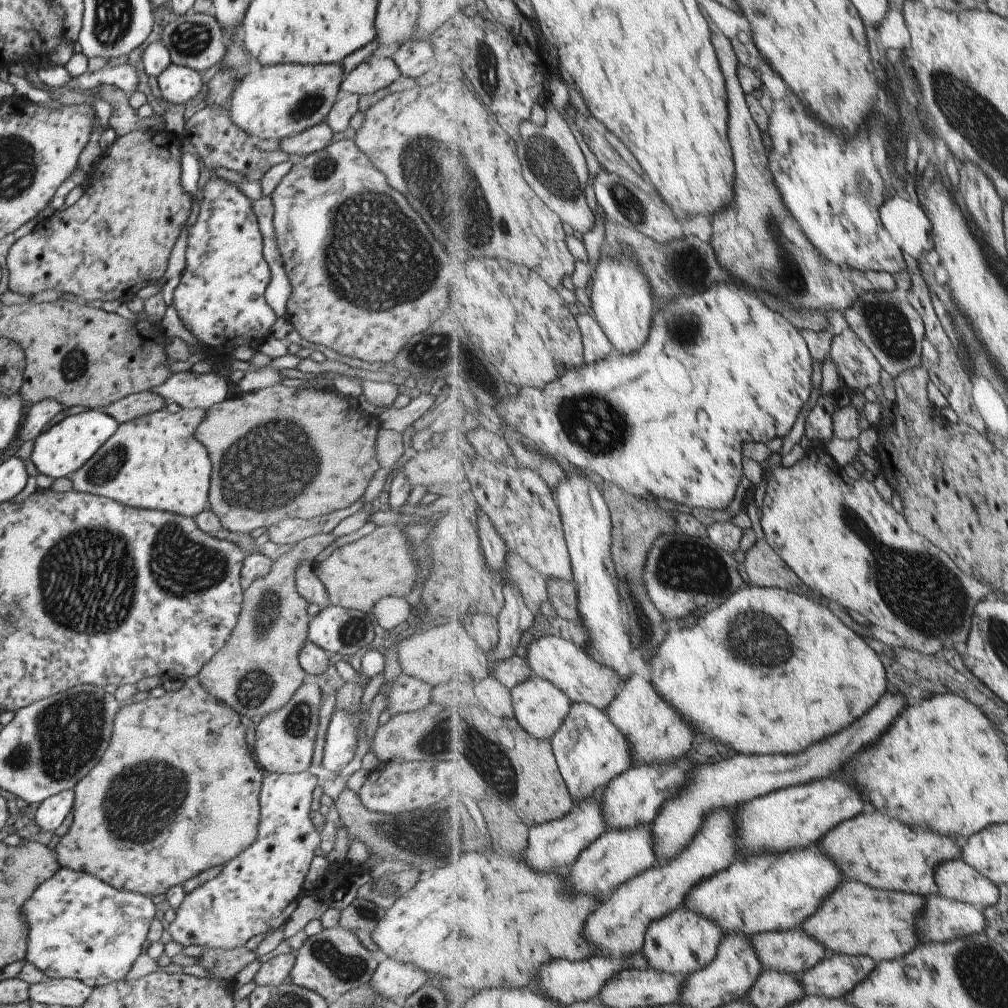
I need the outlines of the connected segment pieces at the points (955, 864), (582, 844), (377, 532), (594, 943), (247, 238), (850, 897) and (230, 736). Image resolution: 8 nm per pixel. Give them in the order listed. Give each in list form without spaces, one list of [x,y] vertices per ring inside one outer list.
[[[962,858],[942,862],[937,868],[936,881],[942,895],[986,910],[997,905],[1002,897],[998,884]]]
[[[600,794],[593,799],[586,798],[581,805],[575,803],[565,818],[530,827],[530,843],[525,854],[527,866],[537,872],[559,872],[563,866],[577,862],[581,852],[607,831]]]
[[[378,525],[359,540],[336,547],[328,557],[314,566],[314,573],[323,583],[331,605],[369,613],[374,604],[385,597],[405,596],[415,580],[416,565],[409,554],[409,542],[399,526]]]
[[[715,812],[715,816],[707,818],[705,828],[699,832],[697,840],[687,848],[687,852],[683,852],[665,868],[651,868],[643,872],[641,876],[627,882],[627,886],[623,886],[623,890],[619,890],[619,894],[615,894],[611,902],[603,902],[603,906],[595,914],[591,914],[583,929],[583,936],[592,947],[600,951],[596,954],[610,959],[634,957],[646,945],[652,923],[673,914],[673,910],[679,910],[685,902],[685,896],[695,884],[729,868],[731,862],[737,862],[737,850],[739,848],[735,844],[735,824],[731,812]]]
[[[211,174],[203,190],[197,220],[186,240],[185,264],[173,292],[172,305],[183,328],[198,338],[202,346],[210,353],[229,355],[240,344],[257,348],[269,334],[269,326],[275,322],[276,316],[264,297],[270,272],[262,253],[262,236],[250,200],[233,186],[225,184],[223,179],[216,178]]]
[[[851,880],[841,881],[837,889],[824,898],[818,911],[800,926],[809,937],[821,943],[829,954],[871,957],[875,962],[891,961],[904,957],[919,944],[916,933],[916,920],[920,917],[926,898],[911,893],[882,891],[865,883]]]
[[[195,677],[167,685],[165,693],[157,698],[146,697],[139,702],[119,707],[114,714],[112,731],[103,756],[91,770],[80,778],[73,786],[74,799],[72,802],[73,821],[68,832],[62,836],[56,845],[54,855],[59,867],[67,867],[83,871],[106,882],[117,890],[128,890],[151,895],[164,893],[173,885],[181,885],[184,880],[191,878],[208,868],[230,861],[235,855],[246,850],[256,835],[258,823],[258,796],[263,776],[259,767],[253,761],[251,751],[245,741],[245,727],[239,721],[239,715],[227,703],[207,694]]]

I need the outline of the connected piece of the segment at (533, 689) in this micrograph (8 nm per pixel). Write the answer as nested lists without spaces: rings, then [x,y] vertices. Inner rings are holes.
[[[533,676],[518,684],[512,690],[514,718],[532,736],[539,740],[551,741],[555,733],[563,726],[566,716],[571,712],[573,702],[552,682]]]

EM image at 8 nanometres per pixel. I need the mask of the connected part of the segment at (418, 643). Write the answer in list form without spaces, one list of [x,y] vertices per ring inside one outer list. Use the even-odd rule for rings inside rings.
[[[441,624],[425,632],[413,634],[396,646],[397,662],[403,676],[423,681],[435,689],[445,683],[467,683],[473,685],[491,676],[488,656],[467,634],[463,624]]]

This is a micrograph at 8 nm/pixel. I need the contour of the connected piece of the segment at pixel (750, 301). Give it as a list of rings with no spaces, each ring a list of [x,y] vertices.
[[[733,286],[733,290],[731,292],[723,292],[723,294],[731,294],[731,306],[735,306],[735,308],[719,308],[719,292],[709,292],[709,294],[695,294],[695,296],[691,296],[691,298],[687,298],[687,296],[682,296],[679,299],[676,299],[673,303],[666,305],[665,307],[660,306],[660,302],[658,299],[655,299],[656,304],[656,315],[654,316],[654,325],[652,326],[652,331],[650,337],[646,344],[638,350],[637,353],[633,353],[632,355],[621,355],[619,352],[615,352],[611,357],[605,359],[604,361],[599,361],[597,365],[583,365],[578,369],[569,369],[562,377],[556,378],[553,382],[550,382],[549,385],[543,388],[543,390],[536,389],[531,387],[530,389],[520,389],[519,393],[515,396],[507,395],[501,401],[496,400],[492,405],[489,405],[492,410],[493,417],[498,421],[504,424],[508,423],[509,429],[516,431],[520,435],[525,438],[525,441],[531,444],[533,447],[538,447],[543,453],[554,457],[559,462],[571,463],[575,467],[580,470],[584,470],[585,472],[593,471],[599,476],[601,476],[604,480],[609,480],[609,482],[618,484],[623,490],[633,493],[638,497],[645,498],[664,498],[667,500],[671,500],[673,503],[677,504],[685,504],[689,508],[709,508],[713,510],[725,510],[725,508],[729,508],[729,504],[733,502],[733,498],[735,498],[735,494],[737,494],[737,486],[739,486],[739,482],[741,482],[741,478],[744,475],[744,454],[742,451],[742,446],[749,441],[765,443],[769,442],[769,440],[775,440],[775,438],[783,438],[783,436],[787,436],[789,432],[791,432],[791,428],[793,428],[793,424],[797,422],[797,418],[799,418],[799,412],[803,410],[803,406],[811,400],[811,394],[813,394],[813,380],[811,380],[811,376],[813,376],[813,360],[809,343],[806,339],[803,338],[802,331],[795,328],[787,318],[783,318],[781,314],[777,314],[777,312],[773,312],[773,310],[769,310],[757,296],[751,296],[751,294],[747,294],[747,292],[743,292],[743,290],[737,290],[735,286]]]

